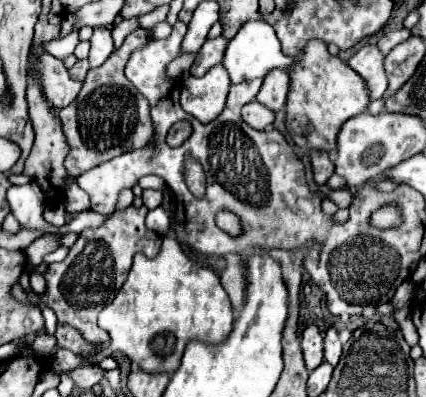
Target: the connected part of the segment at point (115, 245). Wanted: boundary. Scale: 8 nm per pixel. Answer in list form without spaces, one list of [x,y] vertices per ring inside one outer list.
[[[129,206],[105,220],[103,226],[83,230],[77,242],[71,246],[67,258],[59,264],[49,264],[43,274],[47,282],[47,292],[39,294],[39,300],[55,312],[59,324],[73,326],[91,344],[101,346],[109,342],[107,332],[97,326],[97,316],[117,296],[127,278],[133,256],[137,252],[143,252],[149,258],[155,258],[161,250],[161,236],[145,226],[145,216],[145,206],[143,214],[141,208]]]

